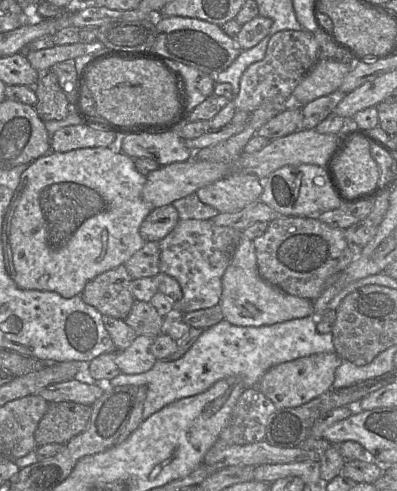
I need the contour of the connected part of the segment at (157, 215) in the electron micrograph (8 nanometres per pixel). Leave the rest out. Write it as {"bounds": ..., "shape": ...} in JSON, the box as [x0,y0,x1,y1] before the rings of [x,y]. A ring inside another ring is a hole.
{"bounds":[140,205,180,241],"shape":[[[173,205],[153,208],[140,227],[140,234],[146,241],[160,241],[176,226],[180,216]]]}

